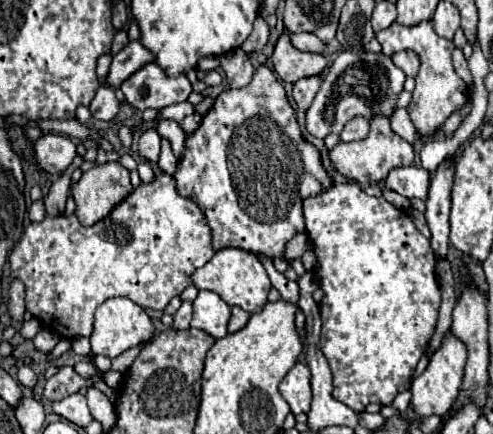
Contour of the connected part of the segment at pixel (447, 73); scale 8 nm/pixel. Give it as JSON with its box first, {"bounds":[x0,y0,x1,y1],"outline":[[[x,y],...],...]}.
{"bounds":[376,21,466,139],"outline":[[[422,21],[414,27],[404,27],[398,23],[392,23],[390,27],[382,29],[376,33],[376,39],[382,45],[384,53],[396,53],[400,49],[412,49],[420,55],[422,67],[416,75],[416,87],[414,87],[414,97],[412,103],[408,105],[410,119],[420,135],[420,139],[428,139],[448,117],[452,111],[462,107],[466,103],[466,83],[456,75],[452,67],[452,57],[450,57],[450,41],[444,37],[438,37],[436,31],[432,29],[430,21]]]}

